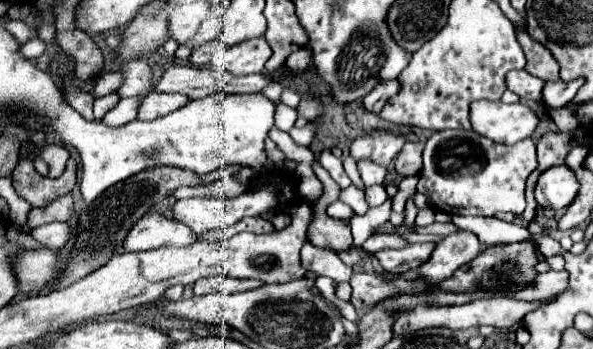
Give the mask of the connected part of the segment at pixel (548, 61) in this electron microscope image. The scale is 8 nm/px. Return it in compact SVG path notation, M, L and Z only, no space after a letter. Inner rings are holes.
M518 33L518 43L524 49L526 55L526 71L532 75L538 75L540 79L548 81L548 79L558 79L558 63L554 61L552 53L546 53L546 49L532 41L532 37L528 33Z

